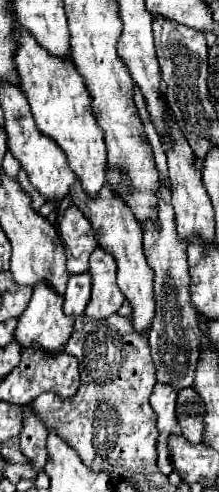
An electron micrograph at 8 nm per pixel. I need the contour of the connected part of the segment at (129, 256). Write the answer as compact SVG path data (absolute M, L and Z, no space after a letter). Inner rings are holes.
M77 181L71 187L69 197L89 217L99 245L103 245L105 251L115 257L115 261L117 261L117 287L121 289L125 299L131 303L133 329L137 333L147 335L149 327L153 323L153 317L155 317L155 299L153 299L151 267L147 267L147 261L143 255L143 229L139 227L139 223L135 223L135 219L131 219L131 211L127 211L127 207L123 207L123 203L115 203L115 199L111 199L111 191L107 191L107 185L103 187L103 191L99 191L99 199L91 201L91 199L87 199L87 195L83 195L83 191L79 191L79 181Z

